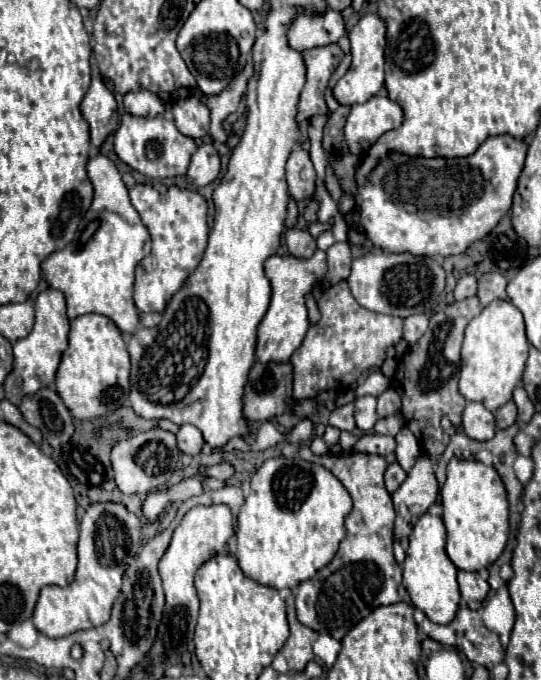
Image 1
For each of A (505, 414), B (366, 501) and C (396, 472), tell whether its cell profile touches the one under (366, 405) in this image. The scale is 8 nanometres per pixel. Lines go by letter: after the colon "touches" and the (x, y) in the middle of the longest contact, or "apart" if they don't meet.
A: apart
B: apart
C: apart

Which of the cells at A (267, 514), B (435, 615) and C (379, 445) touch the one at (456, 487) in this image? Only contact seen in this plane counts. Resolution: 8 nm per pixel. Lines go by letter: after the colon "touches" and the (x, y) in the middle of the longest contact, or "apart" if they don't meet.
A: apart
B: touches (445, 543)
C: apart

